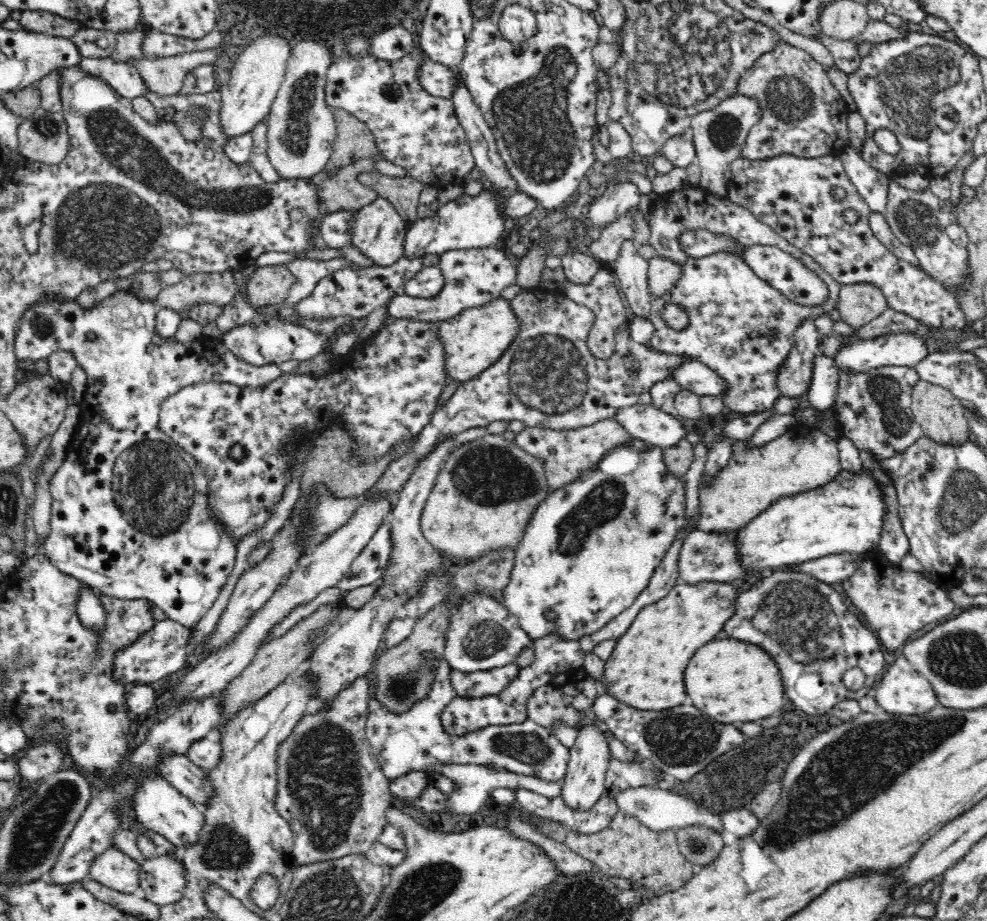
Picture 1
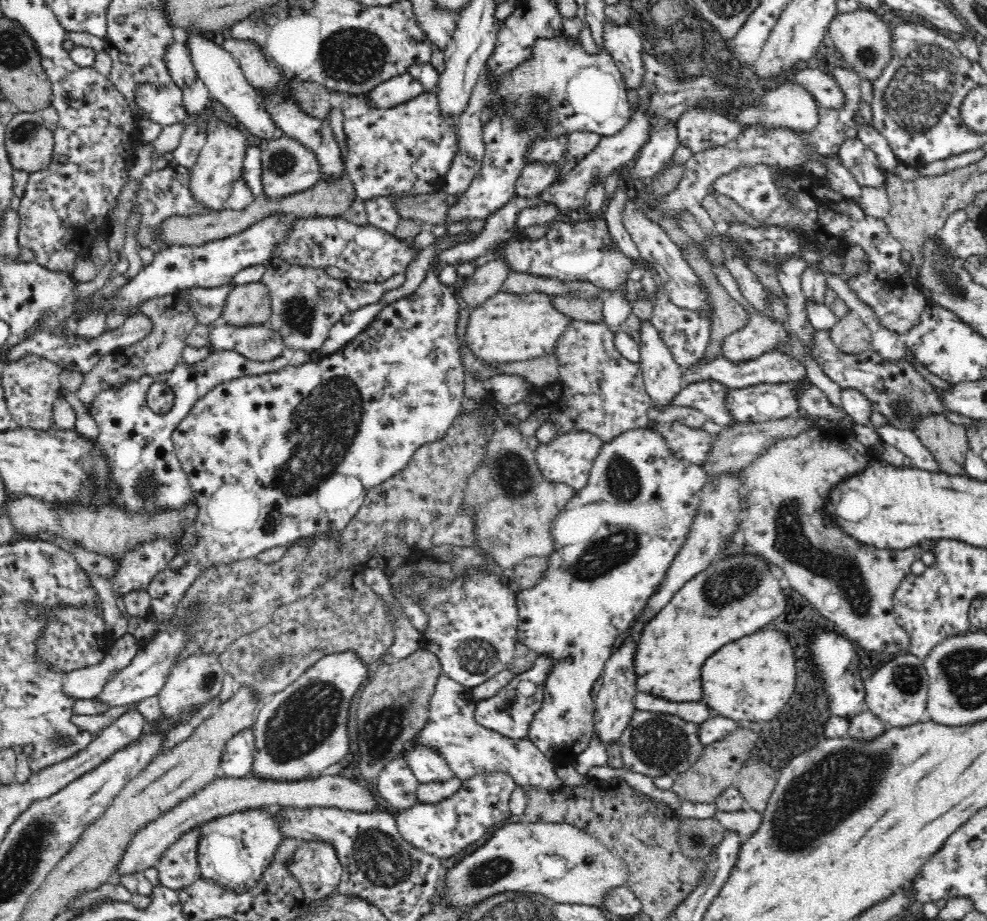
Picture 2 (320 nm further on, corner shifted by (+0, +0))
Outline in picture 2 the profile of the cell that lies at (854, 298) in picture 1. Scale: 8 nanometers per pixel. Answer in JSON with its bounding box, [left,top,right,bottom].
[830,313,871,354]

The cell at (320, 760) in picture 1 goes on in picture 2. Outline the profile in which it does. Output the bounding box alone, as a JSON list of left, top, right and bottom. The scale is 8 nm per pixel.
[288,841,343,901]

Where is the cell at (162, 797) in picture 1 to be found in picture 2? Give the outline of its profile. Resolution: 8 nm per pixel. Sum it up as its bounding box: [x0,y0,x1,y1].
[198,808,288,894]

